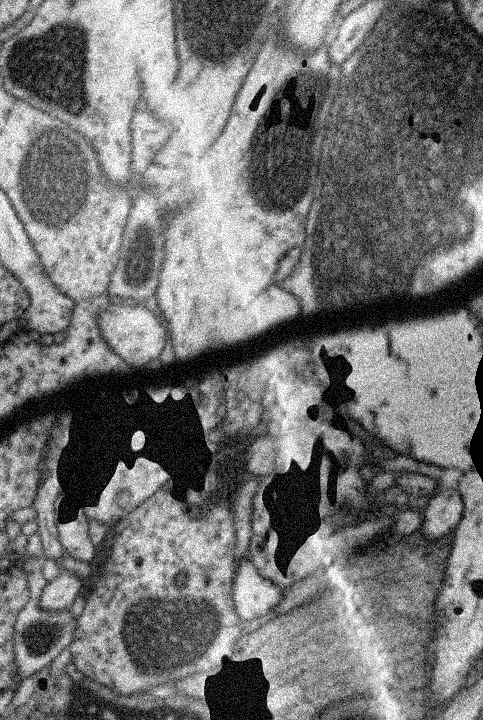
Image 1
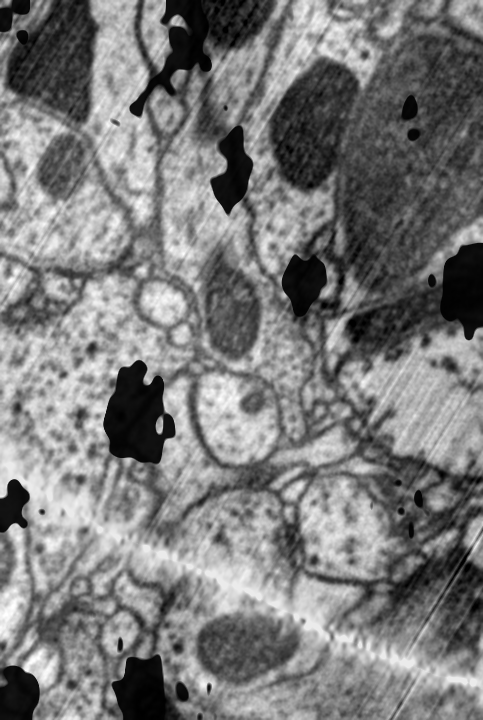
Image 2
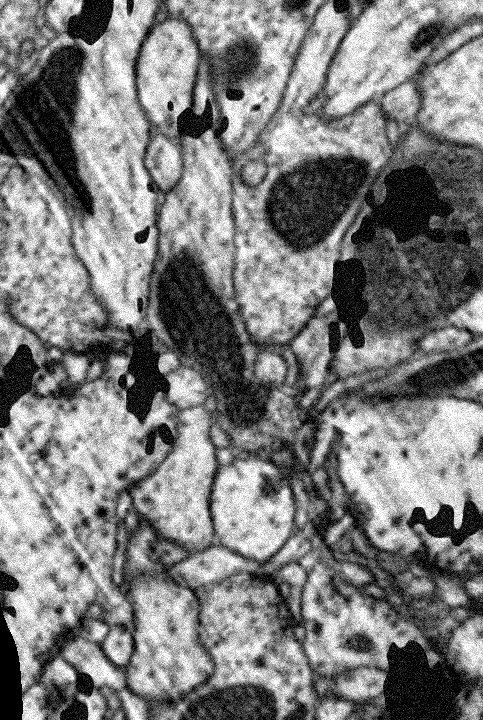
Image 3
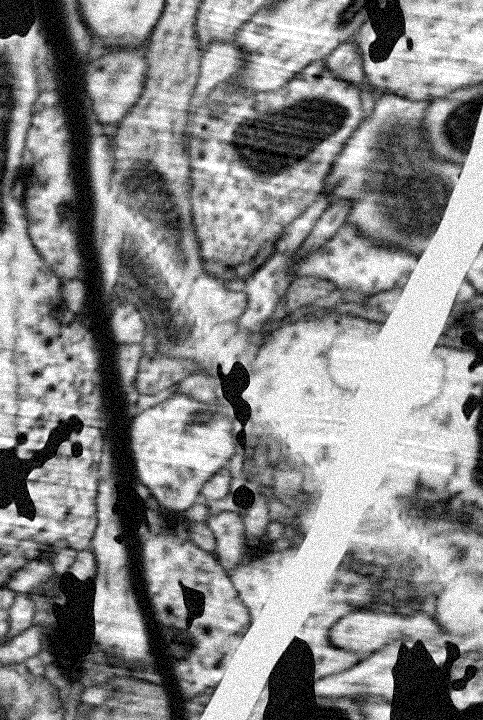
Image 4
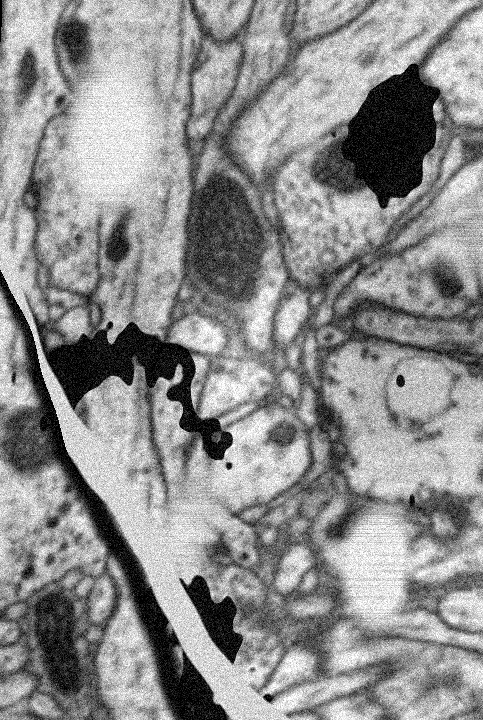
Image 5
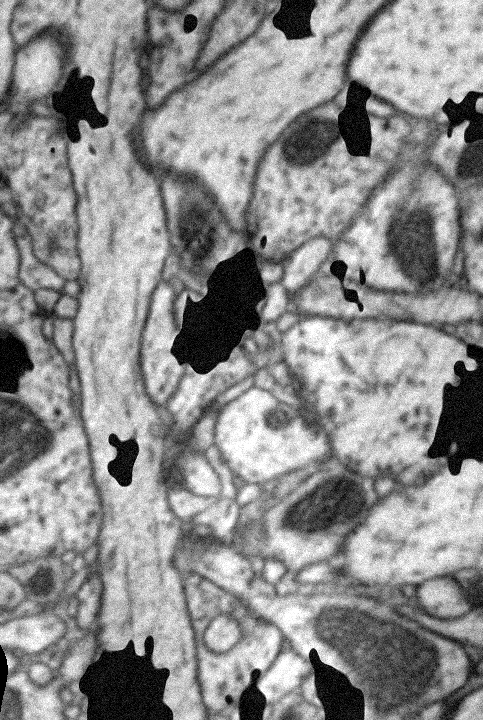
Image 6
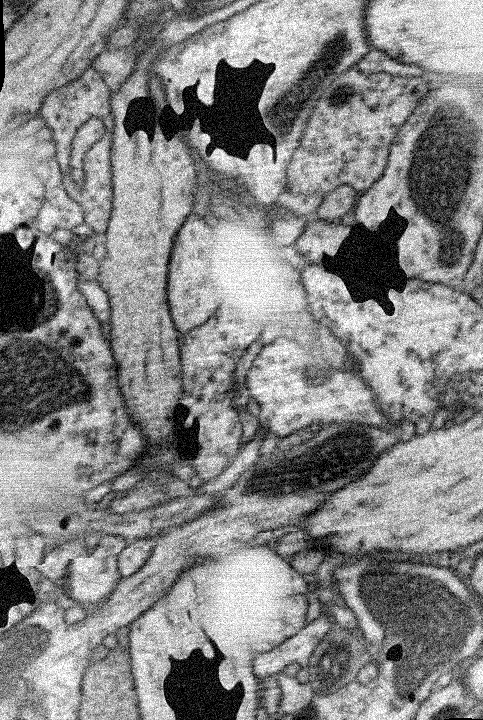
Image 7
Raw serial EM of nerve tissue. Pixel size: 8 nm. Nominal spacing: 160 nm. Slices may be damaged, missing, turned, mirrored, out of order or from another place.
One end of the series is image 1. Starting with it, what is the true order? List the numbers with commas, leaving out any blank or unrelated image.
1, 2, 3, 4, 5, 6, 7

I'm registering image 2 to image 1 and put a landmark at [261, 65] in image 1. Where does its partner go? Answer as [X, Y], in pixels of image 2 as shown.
[280, 66]

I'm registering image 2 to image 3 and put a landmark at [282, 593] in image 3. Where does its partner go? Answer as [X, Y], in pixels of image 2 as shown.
[276, 506]

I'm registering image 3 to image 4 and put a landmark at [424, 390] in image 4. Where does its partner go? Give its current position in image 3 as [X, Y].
[411, 428]

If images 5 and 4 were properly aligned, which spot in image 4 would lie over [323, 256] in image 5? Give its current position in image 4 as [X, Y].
[241, 232]

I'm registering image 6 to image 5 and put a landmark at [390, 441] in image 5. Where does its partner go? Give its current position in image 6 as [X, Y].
[369, 421]

